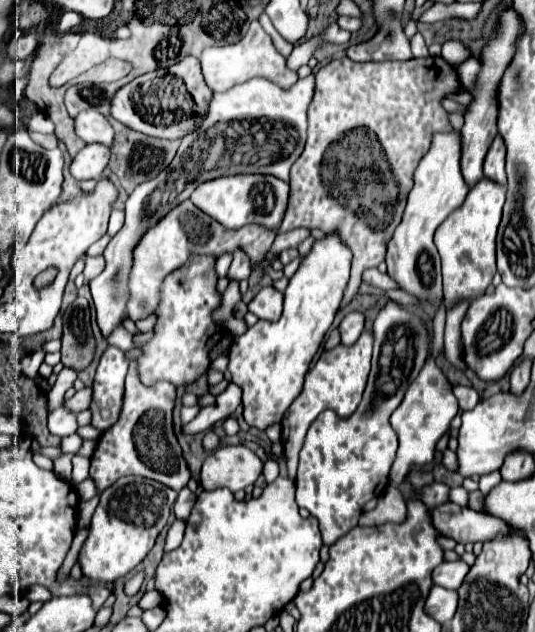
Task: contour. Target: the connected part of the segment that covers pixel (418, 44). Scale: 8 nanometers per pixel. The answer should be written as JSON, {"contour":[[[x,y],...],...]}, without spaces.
{"contour":[[[416,33],[414,39],[412,39],[412,53],[414,53],[416,59],[418,57],[428,57],[428,47],[426,47],[426,43],[424,43],[420,33]]]}

